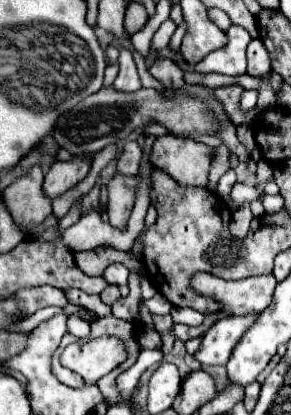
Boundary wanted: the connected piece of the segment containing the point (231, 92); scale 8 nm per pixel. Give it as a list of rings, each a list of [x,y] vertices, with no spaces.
[[[231,84],[231,86],[223,86],[223,88],[215,88],[215,98],[223,104],[225,114],[229,116],[229,120],[231,120],[235,126],[243,123],[252,126],[255,118],[261,113],[261,110],[255,107],[247,113],[241,112],[241,106],[239,106],[241,92],[243,92],[243,88],[241,88],[239,84]]]

